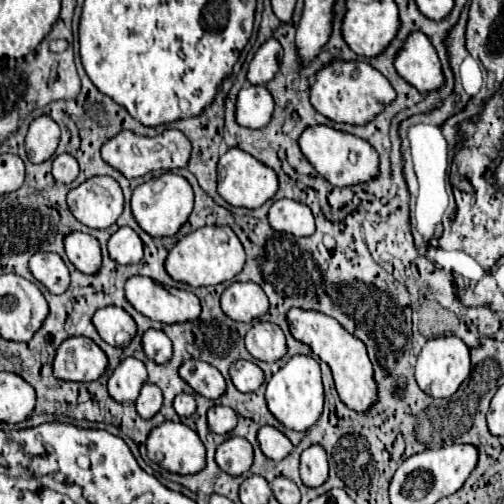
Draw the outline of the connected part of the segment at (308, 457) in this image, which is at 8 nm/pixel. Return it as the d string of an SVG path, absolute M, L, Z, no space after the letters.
M312 445L302 453L300 475L306 487L320 487L328 479L328 459L320 445Z

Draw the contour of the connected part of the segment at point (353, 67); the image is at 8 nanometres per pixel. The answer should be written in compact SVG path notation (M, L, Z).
M334 61L316 75L316 83L310 91L310 101L318 113L330 117L336 123L366 125L370 123L386 105L394 101L396 93L390 81L364 61Z

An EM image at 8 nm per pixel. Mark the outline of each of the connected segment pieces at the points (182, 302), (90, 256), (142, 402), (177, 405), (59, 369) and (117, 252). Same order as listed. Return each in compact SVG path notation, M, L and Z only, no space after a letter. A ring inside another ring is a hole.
M130 277L126 281L126 299L136 311L160 323L184 323L200 315L202 307L194 293L160 285L150 277Z
M74 231L74 233L66 235L64 247L66 247L66 255L74 263L74 267L80 269L82 273L94 275L102 267L102 251L100 251L100 243L96 237Z
M146 383L140 391L140 397L136 401L136 409L138 409L138 415L142 419L152 419L162 407L162 391L152 385L152 383Z
M180 393L180 395L174 399L174 409L176 409L176 413L178 413L180 417L188 417L188 415L192 415L192 413L196 411L196 401L194 401L194 397L188 395L188 393Z
M88 337L66 339L54 359L54 375L64 381L96 381L106 367L106 353Z
M120 227L108 241L108 251L110 257L120 263L120 265L128 265L128 263L140 263L144 257L144 245L142 239L138 237L138 233L130 227Z

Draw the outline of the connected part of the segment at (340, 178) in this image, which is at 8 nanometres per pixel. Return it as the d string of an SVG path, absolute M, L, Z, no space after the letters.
M328 125L308 127L300 137L300 149L306 155L306 159L314 165L314 169L326 181L330 181L334 187L360 185L360 183L368 183L378 177L378 161L380 159L378 159L376 149L360 137L354 137L344 131L336 131Z

